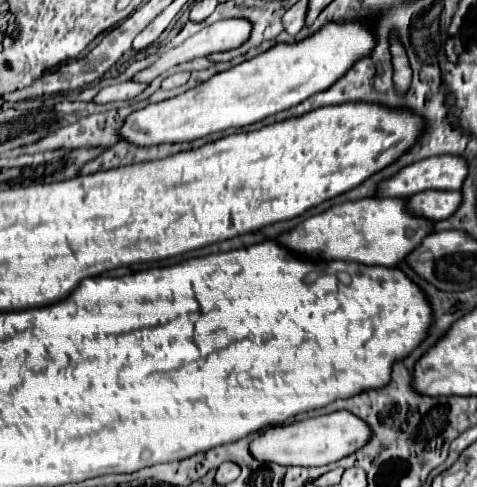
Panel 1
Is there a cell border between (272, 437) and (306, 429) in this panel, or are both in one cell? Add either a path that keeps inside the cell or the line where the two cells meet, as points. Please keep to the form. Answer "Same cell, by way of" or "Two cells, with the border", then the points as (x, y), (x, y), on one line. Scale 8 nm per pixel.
Same cell, by way of (292, 442)

